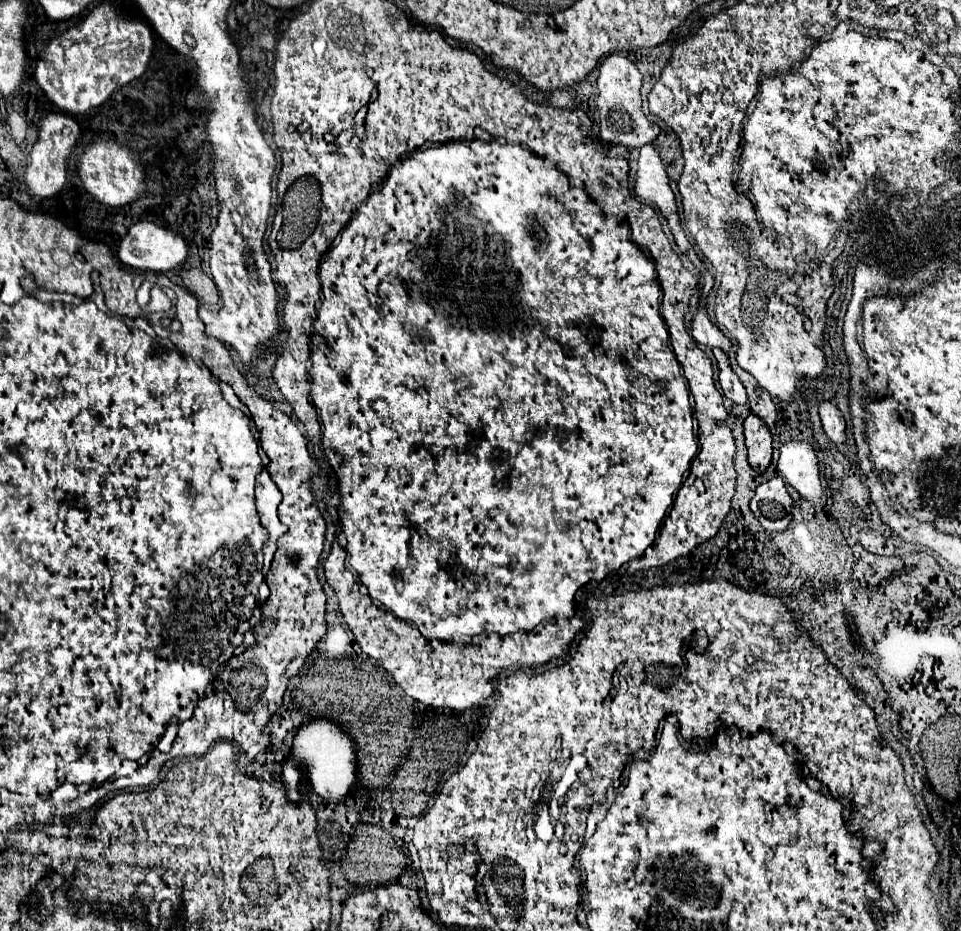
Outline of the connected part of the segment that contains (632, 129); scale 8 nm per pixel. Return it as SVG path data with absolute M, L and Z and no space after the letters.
M612 53L610 57L606 57L600 63L598 71L600 71L600 75L598 75L596 105L598 105L598 113L600 113L600 137L604 141L624 145L628 149L652 143L660 133L660 127L656 123L648 121L648 117L640 109L642 79L640 79L640 71L636 69L636 65L628 57Z

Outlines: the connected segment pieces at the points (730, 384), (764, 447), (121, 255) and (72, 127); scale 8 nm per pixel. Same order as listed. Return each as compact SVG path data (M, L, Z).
M714 347L712 353L714 353L716 361L718 361L718 369L720 369L718 379L720 379L720 385L722 385L724 395L726 395L728 399L732 399L736 405L744 405L744 403L746 403L746 389L744 389L744 385L740 383L738 375L732 371L726 353L724 353L722 349L718 349L718 347Z
M750 415L744 421L744 435L746 435L746 449L748 449L748 461L756 473L764 473L772 459L772 435L766 427L766 423Z
M150 221L134 223L118 245L118 259L122 261L122 265L134 269L148 269L154 273L164 273L168 269L180 267L186 261L186 255L188 255L188 245L178 233L168 231Z
M48 113L42 119L40 137L32 147L30 165L26 167L26 187L28 187L30 197L46 199L46 197L60 193L60 189L66 183L66 159L70 157L76 141L80 139L80 133L82 133L82 127L72 117L66 117L60 113Z

